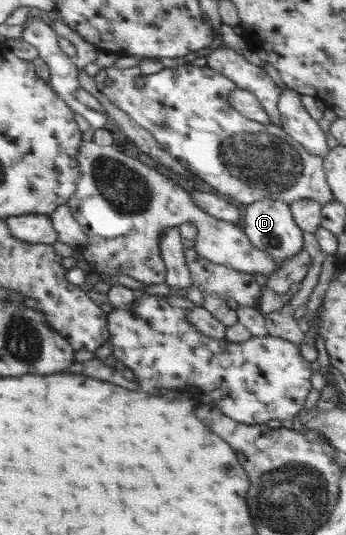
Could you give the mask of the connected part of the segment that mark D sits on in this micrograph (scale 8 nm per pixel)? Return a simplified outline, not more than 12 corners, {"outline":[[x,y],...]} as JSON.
{"outline":[[246,205],[243,233],[277,267],[303,249],[289,205]]}

